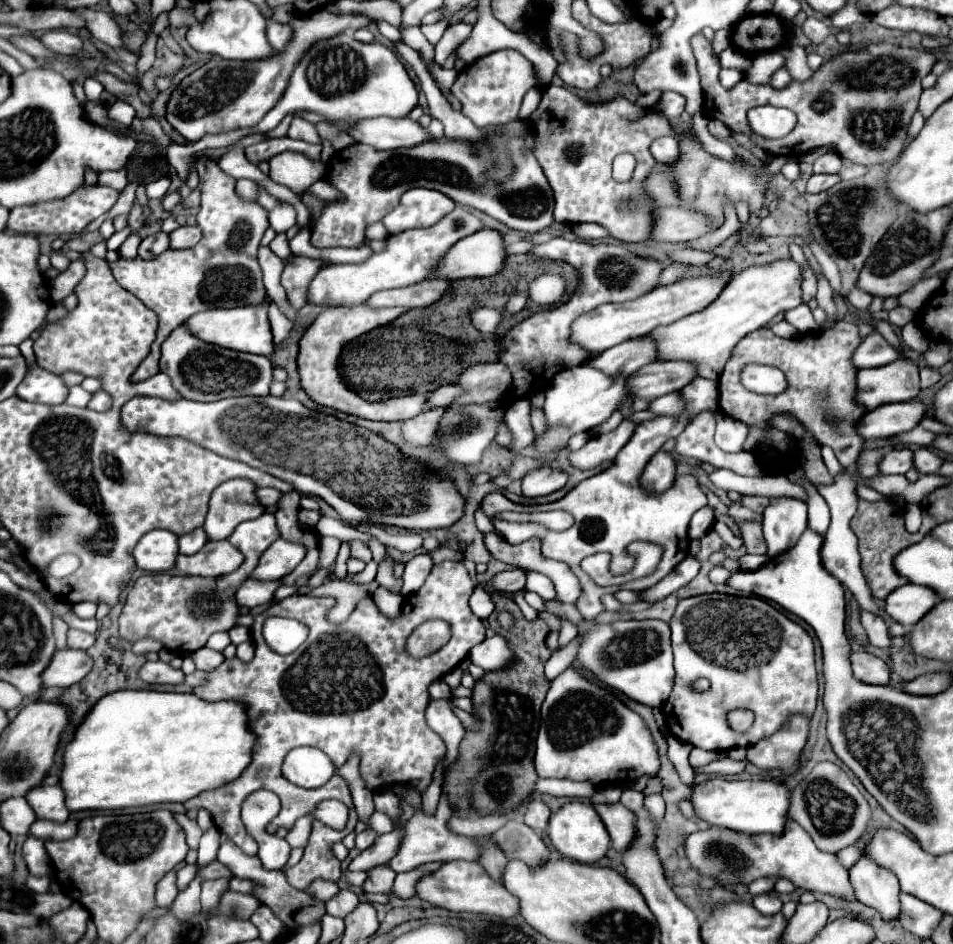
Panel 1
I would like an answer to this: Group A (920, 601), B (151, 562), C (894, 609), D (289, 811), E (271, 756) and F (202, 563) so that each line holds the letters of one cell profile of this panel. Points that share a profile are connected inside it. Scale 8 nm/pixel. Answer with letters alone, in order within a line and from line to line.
A C
B
D E
F

